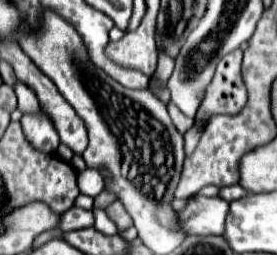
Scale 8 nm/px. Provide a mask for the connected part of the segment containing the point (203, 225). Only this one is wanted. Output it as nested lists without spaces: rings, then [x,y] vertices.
[[[194,195],[186,201],[184,209],[178,211],[178,221],[180,221],[180,227],[186,235],[222,235],[226,211],[228,211],[228,203],[224,199]]]

